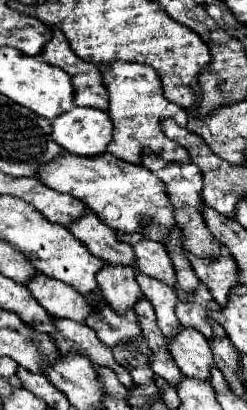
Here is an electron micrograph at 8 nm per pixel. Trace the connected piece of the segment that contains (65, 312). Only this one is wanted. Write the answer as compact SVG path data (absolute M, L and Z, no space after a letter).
M40 275L30 281L28 289L34 299L56 319L72 319L84 325L86 319L94 315L94 309L90 307L88 299L62 281L54 281L46 275Z

